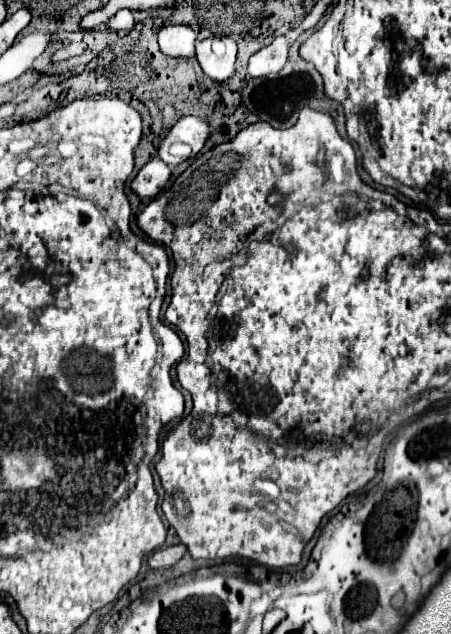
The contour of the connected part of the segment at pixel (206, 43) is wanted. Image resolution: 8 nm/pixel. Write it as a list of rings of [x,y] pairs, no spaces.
[[[215,36],[195,44],[195,58],[203,72],[217,82],[225,82],[235,72],[235,56],[237,44],[229,36]]]

